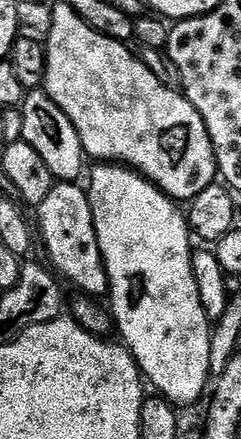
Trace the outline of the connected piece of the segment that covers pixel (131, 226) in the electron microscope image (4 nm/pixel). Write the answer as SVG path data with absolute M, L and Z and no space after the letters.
M100 162L95 165L92 172L92 181L86 184L88 201L92 207L92 217L94 218L94 230L98 238L100 253L104 259L104 265L108 271L108 287L110 289L110 311L114 321L115 331L120 332L119 339L123 341L129 352L136 360L136 365L141 373L146 377L147 383L152 384L157 393L166 400L171 400L173 405L192 404L204 392L204 387L208 384L208 376L213 375L210 366L210 338L212 337L213 325L210 323L206 310L202 310L202 298L199 297L198 282L195 281L195 270L192 268L192 256L194 253L194 237L188 227L188 217L182 211L181 205L164 193L161 188L156 188L146 177L141 176L132 168L126 168L119 162Z

